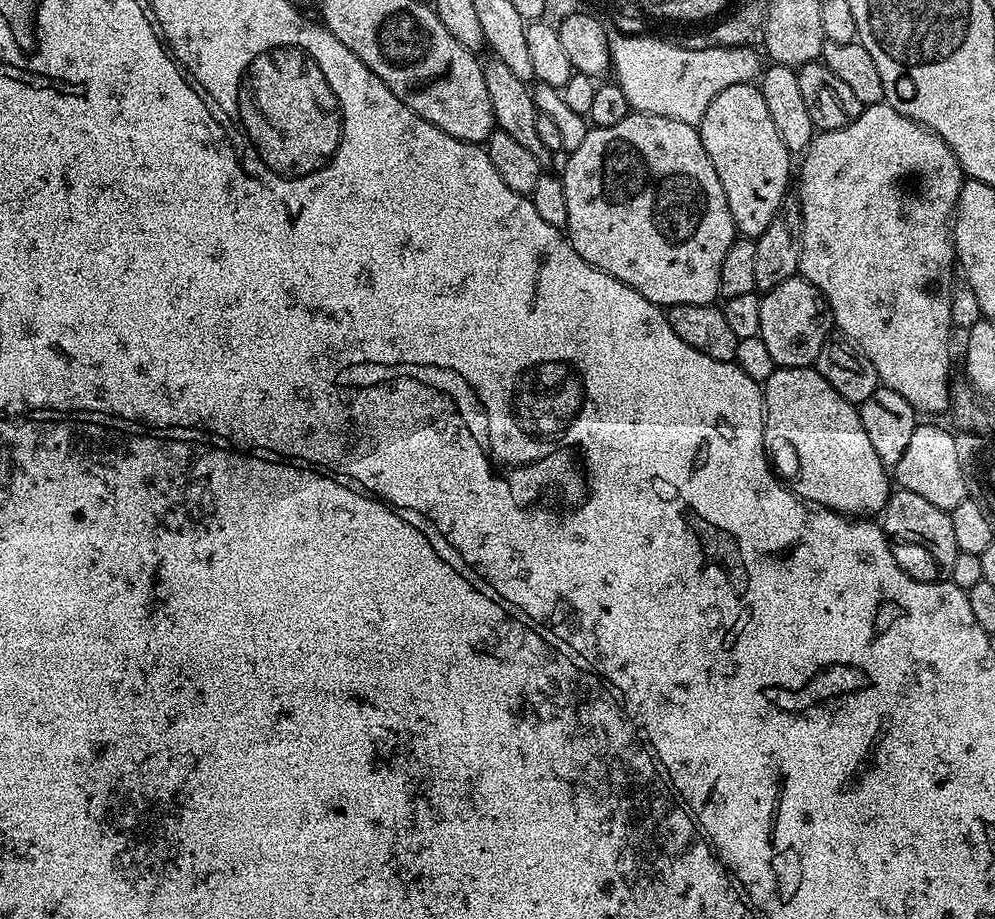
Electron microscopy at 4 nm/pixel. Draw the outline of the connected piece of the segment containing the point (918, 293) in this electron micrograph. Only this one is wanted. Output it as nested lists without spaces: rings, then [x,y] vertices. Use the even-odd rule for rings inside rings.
[[[881,102],[867,105],[861,111],[860,117],[842,130],[817,131],[808,143],[802,159],[804,161],[800,164],[798,199],[804,228],[800,231],[802,254],[799,275],[810,281],[824,295],[824,303],[828,305],[831,319],[835,327],[836,324],[840,327],[839,335],[855,344],[866,358],[870,358],[883,387],[902,394],[902,398],[906,398],[906,402],[910,402],[910,406],[916,409],[917,413],[947,413],[951,402],[950,375],[948,376],[948,331],[953,331],[954,328],[950,318],[950,294],[954,283],[954,275],[952,276],[954,249],[950,221],[956,211],[958,194],[966,179],[964,172],[960,169],[958,158],[954,158],[950,146],[946,146],[946,142],[942,142],[942,138],[935,136],[930,129],[898,114],[898,110],[894,110],[887,102]]]

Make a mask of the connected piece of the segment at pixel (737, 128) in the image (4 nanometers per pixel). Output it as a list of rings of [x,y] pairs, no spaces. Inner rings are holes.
[[[755,83],[727,86],[710,106],[706,106],[698,131],[718,174],[718,182],[722,182],[737,233],[744,238],[760,236],[789,193],[790,153],[782,138],[778,138],[778,130],[774,130],[774,121],[770,118],[770,110],[766,110],[759,87]]]

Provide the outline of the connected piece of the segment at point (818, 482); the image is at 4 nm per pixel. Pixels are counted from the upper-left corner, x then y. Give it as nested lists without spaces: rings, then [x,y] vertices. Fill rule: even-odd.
[[[815,367],[776,368],[774,374],[770,374],[770,378],[766,378],[762,391],[764,394],[764,446],[770,457],[771,467],[778,473],[779,479],[786,482],[787,487],[809,505],[829,508],[832,512],[841,513],[848,518],[872,518],[884,511],[884,503],[890,495],[890,487],[888,488],[890,472],[882,462],[882,458],[878,458],[874,445],[870,443],[870,437],[866,435],[857,405],[842,398],[842,394],[838,394],[838,390],[834,390],[834,386],[830,386],[830,382],[826,382],[826,378],[822,378],[822,374],[818,374]]]

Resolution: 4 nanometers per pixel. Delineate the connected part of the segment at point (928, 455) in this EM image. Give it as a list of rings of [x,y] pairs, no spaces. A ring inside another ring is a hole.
[[[917,423],[902,458],[898,458],[894,466],[894,480],[899,487],[910,490],[910,494],[918,494],[934,506],[951,510],[958,506],[958,502],[968,499],[968,492],[962,465],[958,462],[954,435],[945,428],[939,428],[936,424]]]

